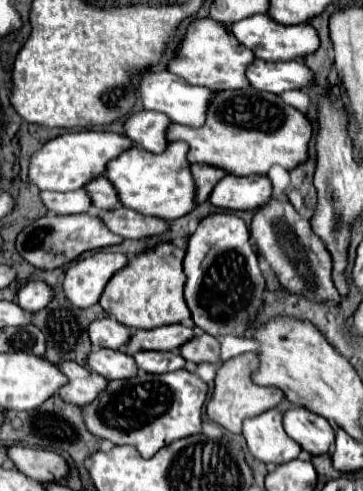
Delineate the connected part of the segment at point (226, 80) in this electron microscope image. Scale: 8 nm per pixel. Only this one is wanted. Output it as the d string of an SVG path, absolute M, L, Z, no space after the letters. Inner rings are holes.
M211 18L193 20L175 50L173 58L167 64L167 70L179 78L183 78L191 86L205 86L209 90L239 90L247 84L245 68L253 62L255 54L231 36L231 30Z

